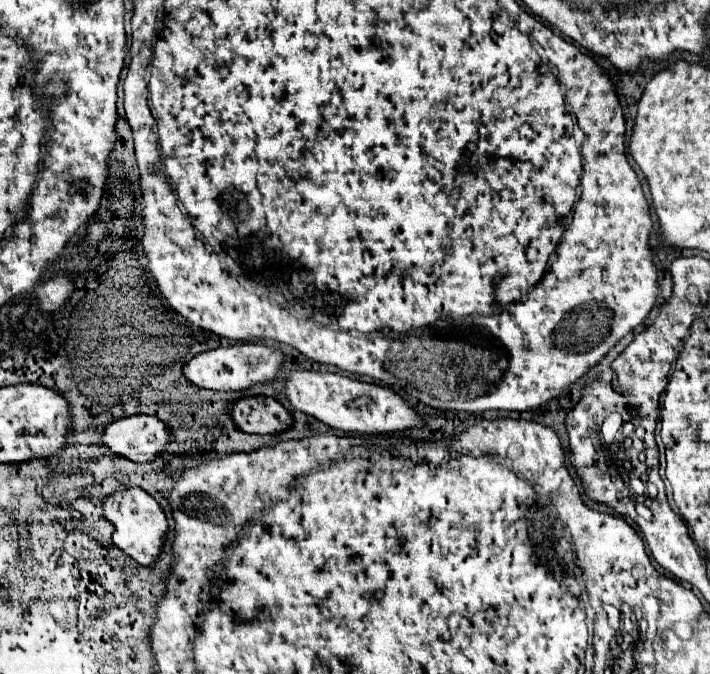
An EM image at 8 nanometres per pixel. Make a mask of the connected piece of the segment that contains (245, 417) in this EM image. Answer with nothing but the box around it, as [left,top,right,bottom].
[230,395,292,435]

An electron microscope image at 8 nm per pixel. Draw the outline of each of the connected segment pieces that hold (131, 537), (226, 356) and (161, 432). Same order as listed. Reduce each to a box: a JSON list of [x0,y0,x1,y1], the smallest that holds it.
[[102,487,168,565],[184,345,284,391],[100,415,170,463]]

